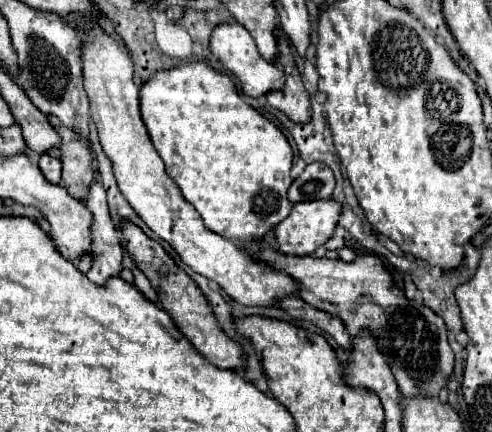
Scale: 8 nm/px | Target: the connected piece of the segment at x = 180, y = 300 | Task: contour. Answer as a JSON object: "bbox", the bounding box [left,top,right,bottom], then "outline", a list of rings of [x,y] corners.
{"bbox":[121,220,243,368],"outline":[[[123,220],[121,222],[121,234],[125,238],[125,252],[133,258],[135,266],[147,276],[147,280],[151,282],[153,290],[157,292],[159,304],[161,308],[171,316],[171,320],[175,322],[175,326],[183,332],[183,336],[191,342],[191,346],[203,354],[211,364],[219,366],[219,368],[239,368],[243,364],[243,350],[237,342],[229,340],[221,328],[217,326],[213,312],[205,300],[205,296],[201,294],[201,290],[197,288],[197,284],[185,274],[185,270],[181,270],[175,260],[165,252],[165,248],[151,240],[137,224]]]}

